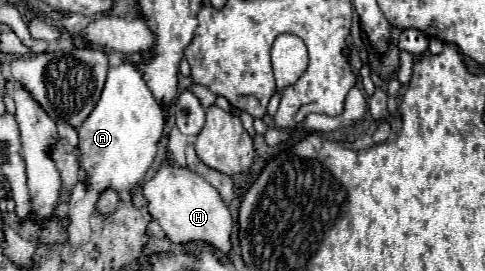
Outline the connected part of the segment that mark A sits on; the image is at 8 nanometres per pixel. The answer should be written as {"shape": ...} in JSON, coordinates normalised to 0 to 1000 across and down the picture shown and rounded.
{"shape":[[[252,229],[252,244],[227,251],[198,399],[161,480],[161,561],[165,613],[177,635],[177,686],[202,716],[227,694],[239,708],[276,701],[301,649],[334,494],[338,413],[318,369],[313,339],[301,325],[301,303],[280,244]]]}

